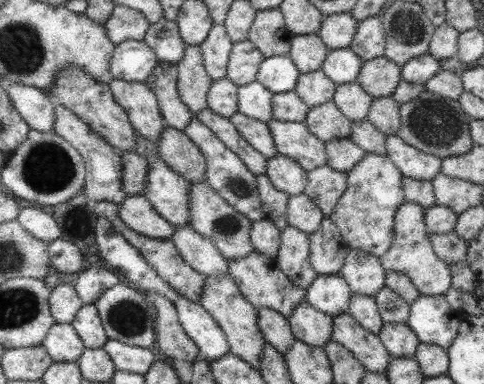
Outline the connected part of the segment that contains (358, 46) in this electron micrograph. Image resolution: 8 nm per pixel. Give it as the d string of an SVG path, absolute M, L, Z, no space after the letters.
M371 16L359 23L355 41L351 43L351 48L364 62L385 55L387 32L380 16Z

